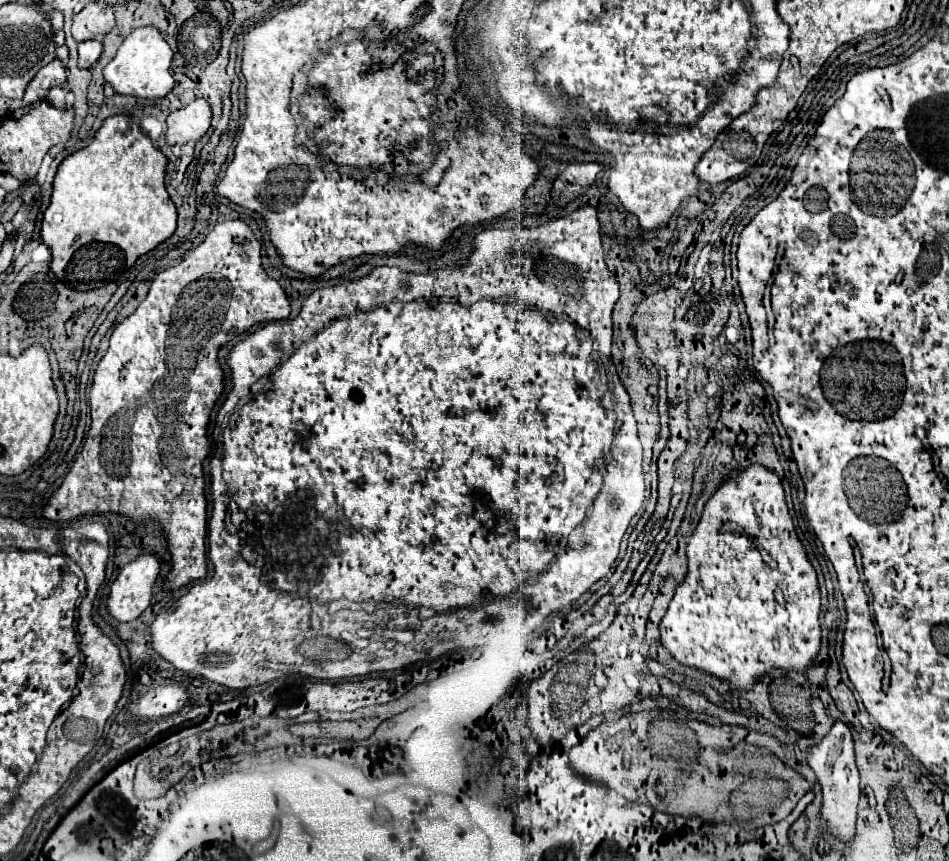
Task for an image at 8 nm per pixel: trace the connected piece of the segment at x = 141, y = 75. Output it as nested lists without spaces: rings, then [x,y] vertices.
[[[153,26],[137,28],[125,38],[117,56],[103,68],[103,76],[105,76],[105,82],[113,86],[117,94],[147,98],[147,100],[165,98],[173,90],[173,76],[169,68],[171,58],[173,58],[173,52],[157,28]]]

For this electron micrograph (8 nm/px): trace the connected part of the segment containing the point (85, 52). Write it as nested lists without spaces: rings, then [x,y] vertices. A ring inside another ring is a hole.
[[[85,40],[79,44],[79,66],[81,68],[91,68],[103,52],[101,40]]]

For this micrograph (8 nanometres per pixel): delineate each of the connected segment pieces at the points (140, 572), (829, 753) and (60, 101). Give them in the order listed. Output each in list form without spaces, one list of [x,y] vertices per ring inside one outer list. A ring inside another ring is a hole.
[[[145,554],[129,562],[111,586],[107,610],[117,622],[131,622],[149,606],[151,588],[159,576],[159,558]]]
[[[835,722],[833,728],[829,730],[829,734],[821,742],[811,745],[806,758],[813,772],[817,774],[817,780],[823,790],[821,818],[831,828],[831,832],[837,840],[849,842],[855,834],[857,802],[859,802],[859,794],[861,794],[859,770],[855,764],[855,752],[853,752],[853,740],[851,740],[849,726],[845,726],[843,722]]]
[[[59,87],[52,88],[45,100],[53,104],[56,108],[64,109],[66,107],[65,93]]]

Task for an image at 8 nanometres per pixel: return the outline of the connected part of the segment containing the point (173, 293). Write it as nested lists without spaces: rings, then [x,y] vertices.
[[[227,220],[217,224],[207,238],[193,250],[189,252],[181,264],[177,264],[175,268],[167,268],[163,272],[159,272],[155,276],[155,280],[151,282],[149,294],[147,298],[139,304],[139,308],[125,318],[113,332],[111,336],[111,346],[107,350],[107,354],[101,358],[101,362],[97,364],[95,376],[93,376],[93,384],[91,384],[91,392],[89,392],[89,408],[91,408],[91,428],[87,432],[85,438],[85,446],[79,452],[79,456],[73,462],[73,468],[69,470],[69,474],[65,476],[63,484],[51,494],[47,506],[43,508],[43,518],[47,520],[73,520],[77,516],[95,512],[95,514],[123,514],[129,516],[137,526],[149,524],[149,522],[157,522],[161,526],[161,532],[167,540],[169,546],[169,554],[171,554],[171,572],[165,576],[165,590],[177,590],[187,586],[189,582],[195,580],[203,580],[207,576],[207,498],[205,498],[205,476],[203,476],[203,460],[209,456],[211,452],[211,442],[207,438],[207,426],[209,426],[209,418],[211,418],[211,410],[215,406],[215,402],[219,400],[221,392],[223,392],[223,378],[225,372],[217,362],[217,352],[223,344],[227,344],[231,340],[231,336],[235,334],[243,334],[247,332],[251,326],[255,324],[267,324],[273,320],[285,320],[291,312],[287,294],[283,292],[283,288],[269,278],[263,268],[261,268],[261,244],[257,242],[257,238],[253,236],[251,228],[243,222],[243,220]]]

